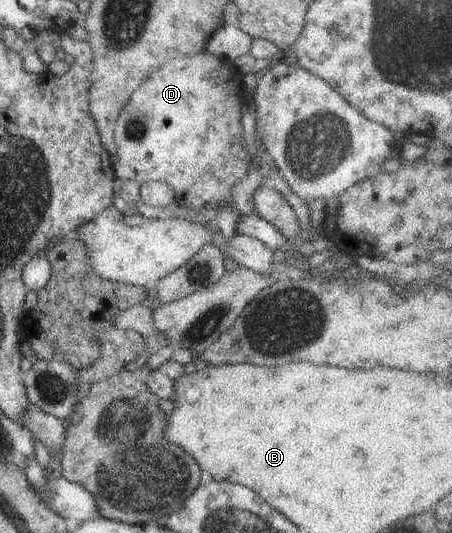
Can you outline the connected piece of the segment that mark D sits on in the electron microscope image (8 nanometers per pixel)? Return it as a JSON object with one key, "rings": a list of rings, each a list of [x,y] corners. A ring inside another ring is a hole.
{"rings":[[[206,50],[203,53],[176,58],[165,62],[159,70],[156,70],[144,83],[132,92],[128,103],[121,109],[114,126],[114,141],[117,147],[118,161],[112,165],[116,179],[129,179],[137,185],[147,181],[163,181],[174,190],[175,203],[199,211],[208,220],[215,220],[218,208],[221,205],[232,206],[232,186],[242,181],[249,170],[251,160],[244,150],[243,134],[241,132],[241,96],[233,94],[229,90],[231,76],[227,76],[227,66],[231,64],[229,59],[218,59],[209,55]]]}

